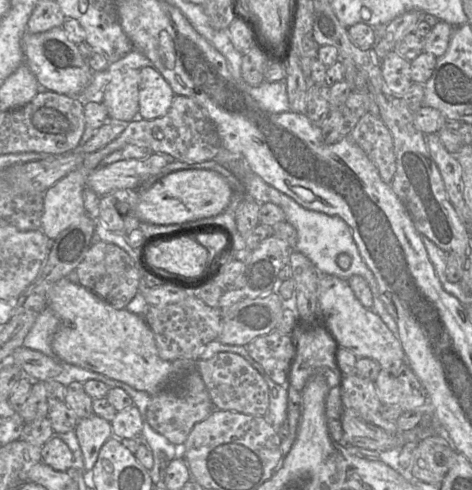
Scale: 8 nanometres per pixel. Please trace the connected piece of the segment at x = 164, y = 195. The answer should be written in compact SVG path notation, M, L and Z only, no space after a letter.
M210 169L180 170L168 174L137 196L135 216L142 223L172 225L210 218L230 204L233 190L224 176Z

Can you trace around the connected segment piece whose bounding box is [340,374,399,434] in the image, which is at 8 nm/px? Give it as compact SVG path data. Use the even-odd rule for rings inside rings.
M349 374L344 375L340 387L341 399L345 408L353 410L363 420L390 434L396 434L399 431L396 422L382 417L383 404L378 398L374 381L365 380L357 374Z

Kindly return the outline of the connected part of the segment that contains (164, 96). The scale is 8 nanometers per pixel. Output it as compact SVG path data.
M154 66L140 69L140 77L138 118L153 120L163 117L175 96L169 83Z

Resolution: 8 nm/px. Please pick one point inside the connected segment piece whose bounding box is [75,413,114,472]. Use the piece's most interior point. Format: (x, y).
(92, 432)

